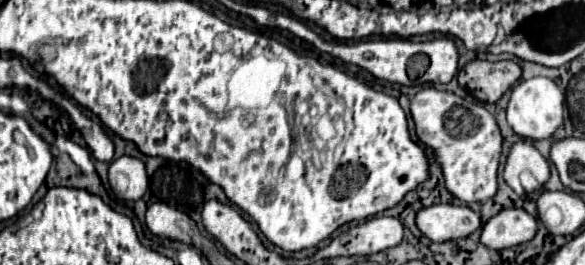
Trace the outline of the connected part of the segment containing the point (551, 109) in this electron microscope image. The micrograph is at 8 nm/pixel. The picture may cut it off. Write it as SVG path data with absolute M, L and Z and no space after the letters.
M532 77L528 81L520 81L514 85L510 101L508 101L508 125L516 131L516 135L524 139L550 139L552 133L562 125L564 111L564 93L560 87L548 77Z

